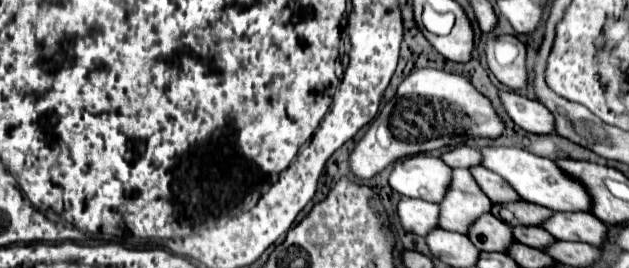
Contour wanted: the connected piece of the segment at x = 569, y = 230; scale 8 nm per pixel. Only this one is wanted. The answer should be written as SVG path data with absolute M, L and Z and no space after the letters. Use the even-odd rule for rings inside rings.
M556 212L542 228L556 238L586 242L592 246L602 246L608 240L608 226L590 212Z

